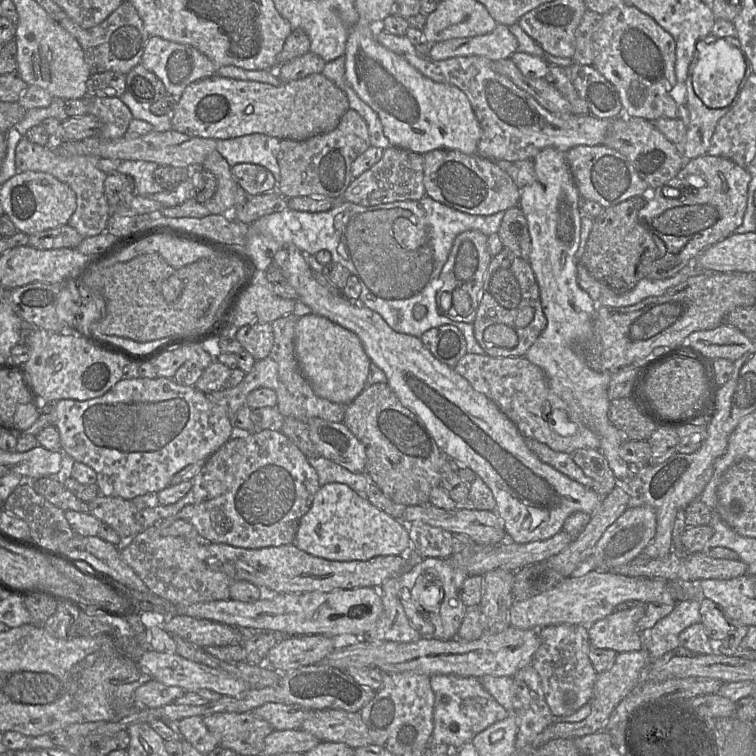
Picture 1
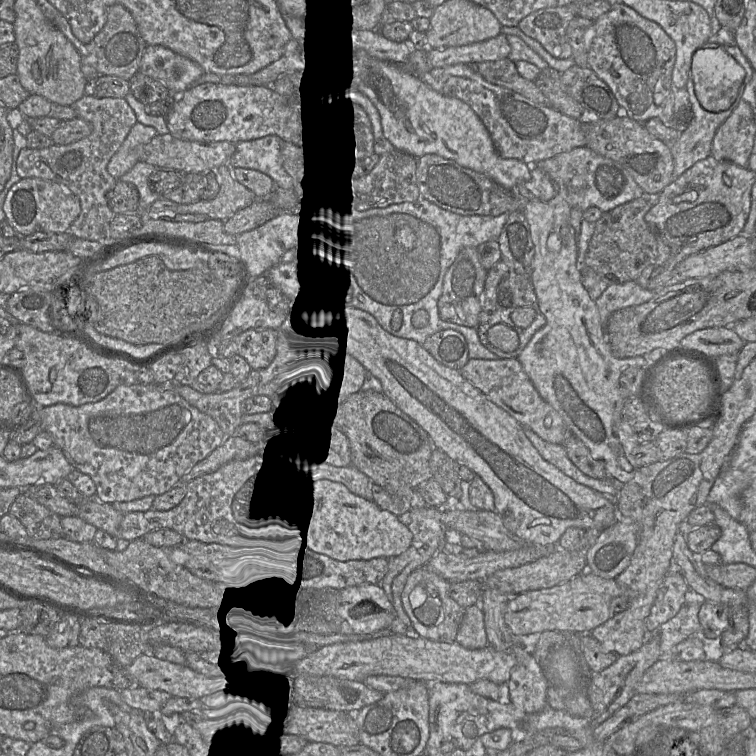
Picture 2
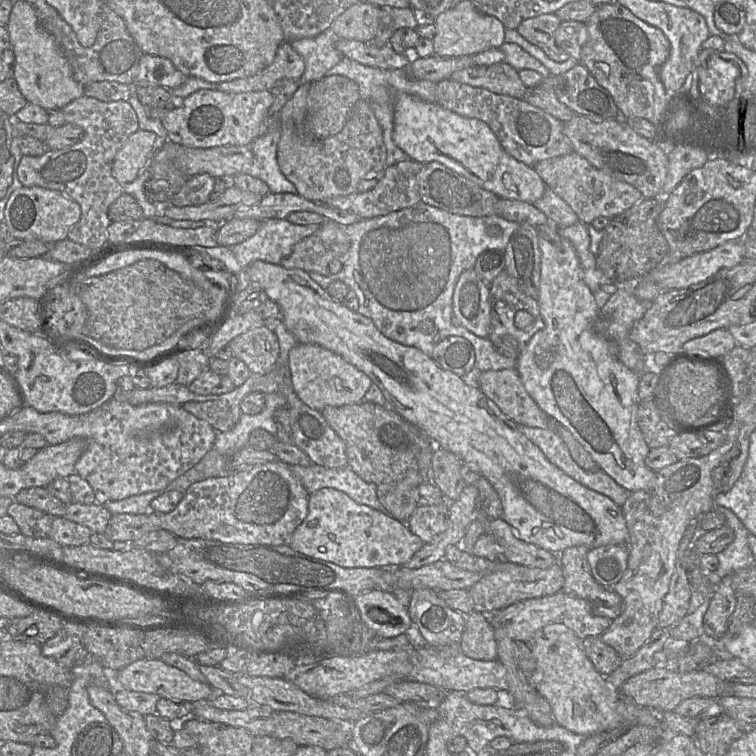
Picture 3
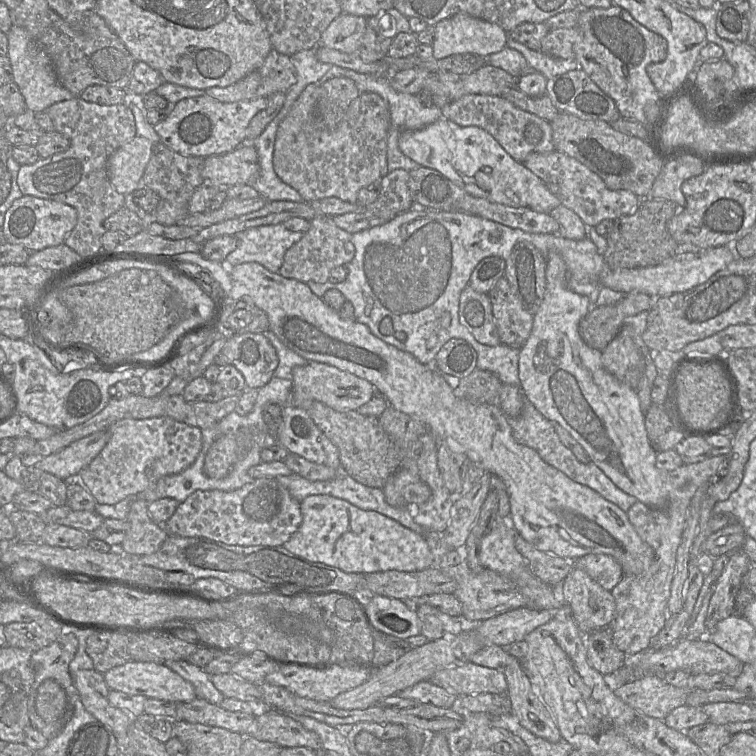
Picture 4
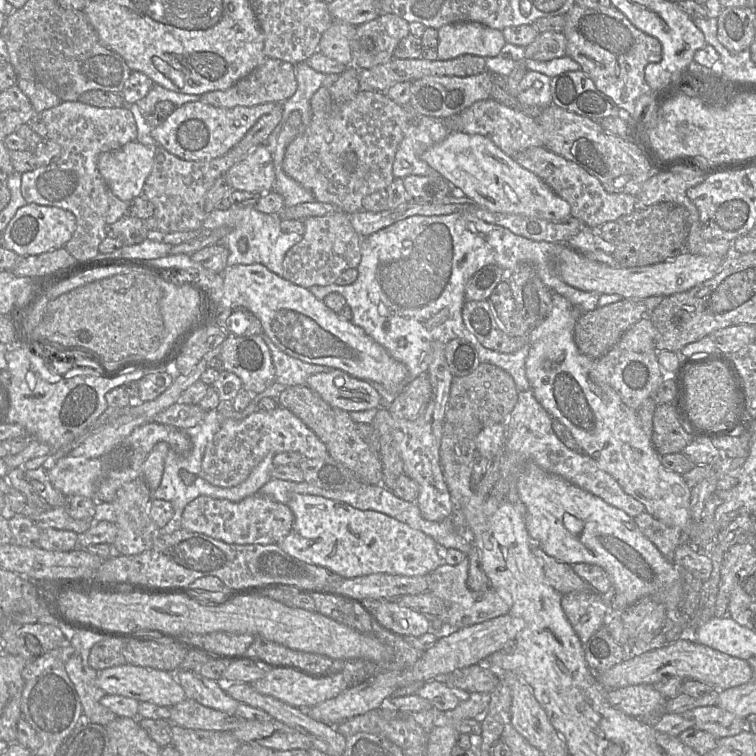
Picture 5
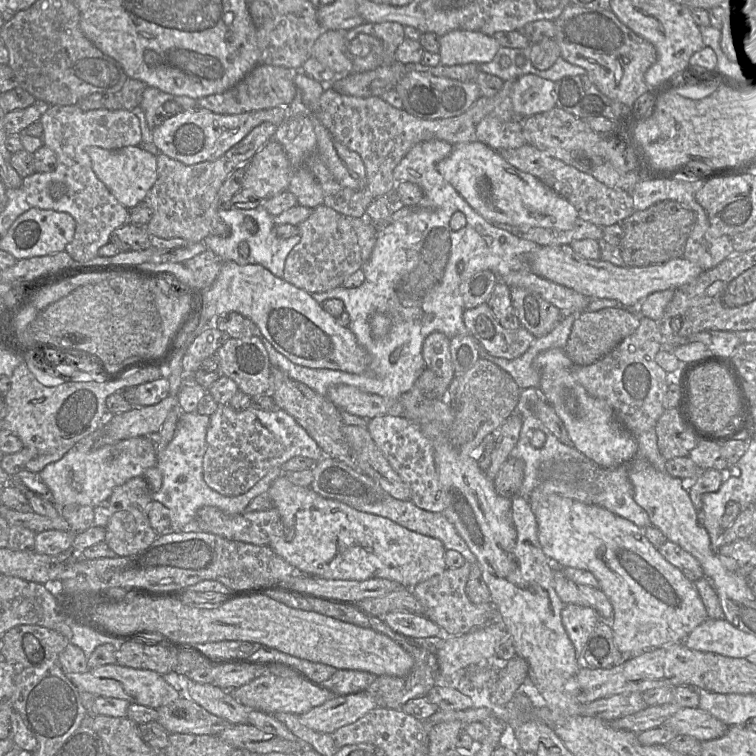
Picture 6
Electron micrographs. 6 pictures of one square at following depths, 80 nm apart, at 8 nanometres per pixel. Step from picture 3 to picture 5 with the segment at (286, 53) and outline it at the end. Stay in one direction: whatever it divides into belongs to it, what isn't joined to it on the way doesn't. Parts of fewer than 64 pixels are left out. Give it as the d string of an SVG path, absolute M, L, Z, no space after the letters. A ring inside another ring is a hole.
M275 58L265 61L232 87L226 90L215 90L201 95L200 100L206 104L219 108L233 108L236 106L252 107L268 102L284 103L297 90L295 65Z

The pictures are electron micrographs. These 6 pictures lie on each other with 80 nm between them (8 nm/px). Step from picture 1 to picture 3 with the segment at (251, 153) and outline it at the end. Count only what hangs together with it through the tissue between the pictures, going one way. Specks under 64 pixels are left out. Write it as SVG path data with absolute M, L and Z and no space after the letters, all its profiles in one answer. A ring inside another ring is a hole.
M280 113L274 121L267 133L251 142L253 161L246 173L264 181L272 193L297 194L295 185L284 176L277 161L277 147L281 137Z

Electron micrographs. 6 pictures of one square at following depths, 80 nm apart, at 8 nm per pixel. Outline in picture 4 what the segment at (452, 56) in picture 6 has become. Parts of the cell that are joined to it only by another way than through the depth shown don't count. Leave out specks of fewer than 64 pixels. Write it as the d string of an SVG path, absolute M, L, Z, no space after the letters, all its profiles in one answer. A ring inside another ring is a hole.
M455 14L434 27L433 58L437 60L455 54L477 54L486 58L507 46L508 33L503 28L467 14Z

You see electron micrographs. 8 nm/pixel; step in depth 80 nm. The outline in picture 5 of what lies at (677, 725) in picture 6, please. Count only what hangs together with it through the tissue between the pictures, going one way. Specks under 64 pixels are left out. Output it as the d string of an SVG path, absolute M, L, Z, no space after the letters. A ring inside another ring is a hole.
M701 706L682 713L693 720L693 727L706 731L717 739L734 736L747 729L746 719L716 706Z

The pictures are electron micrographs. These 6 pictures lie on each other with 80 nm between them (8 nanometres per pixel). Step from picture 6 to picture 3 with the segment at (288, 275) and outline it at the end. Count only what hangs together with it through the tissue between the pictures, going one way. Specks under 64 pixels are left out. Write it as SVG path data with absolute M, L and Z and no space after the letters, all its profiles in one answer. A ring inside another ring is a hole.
M324 221L315 233L296 243L291 253L282 259L279 264L285 269L301 269L307 273L314 271L322 275L330 275L327 269L329 263L335 259L339 260L350 248L348 235L339 227L339 223Z

